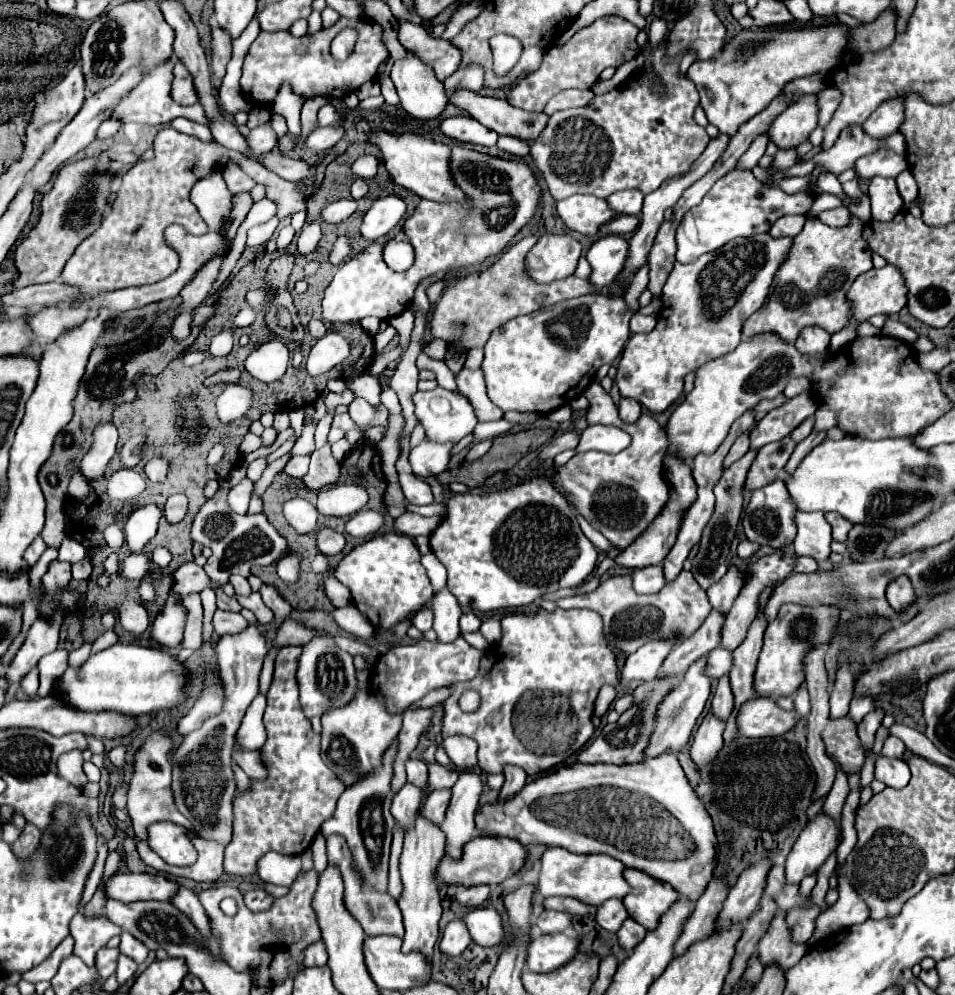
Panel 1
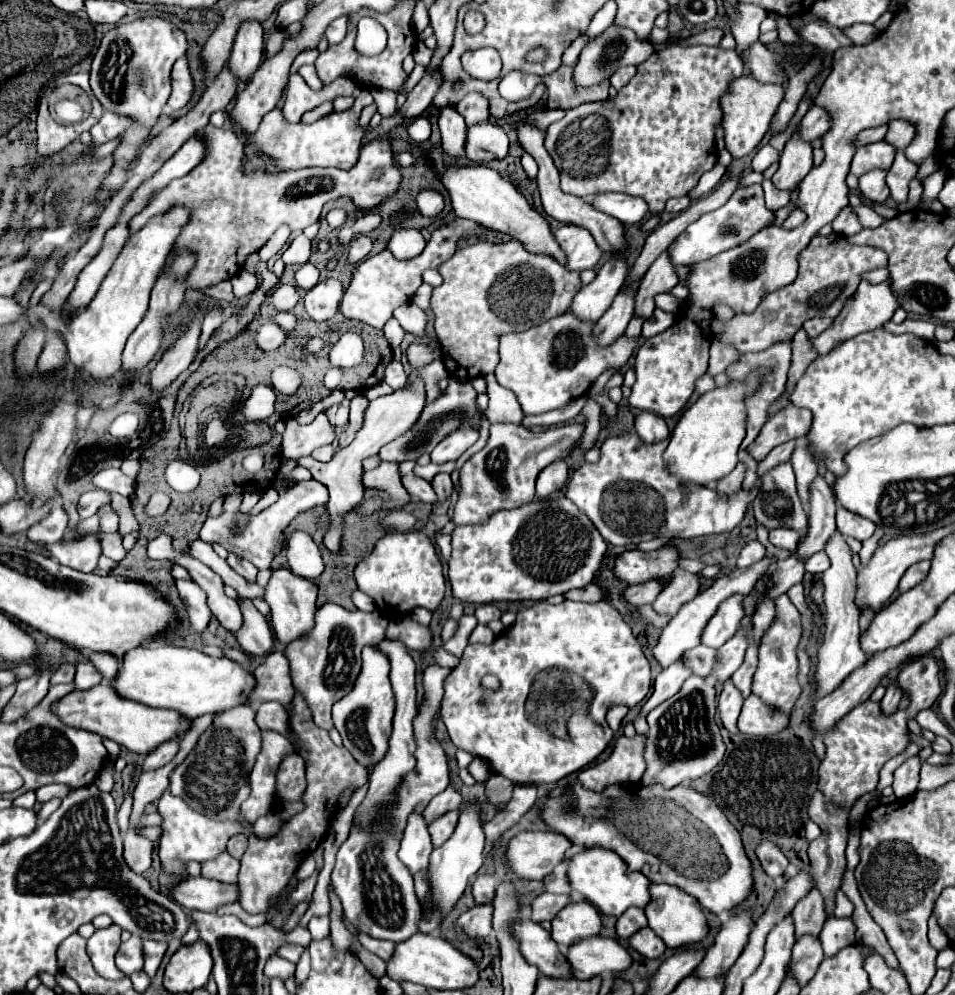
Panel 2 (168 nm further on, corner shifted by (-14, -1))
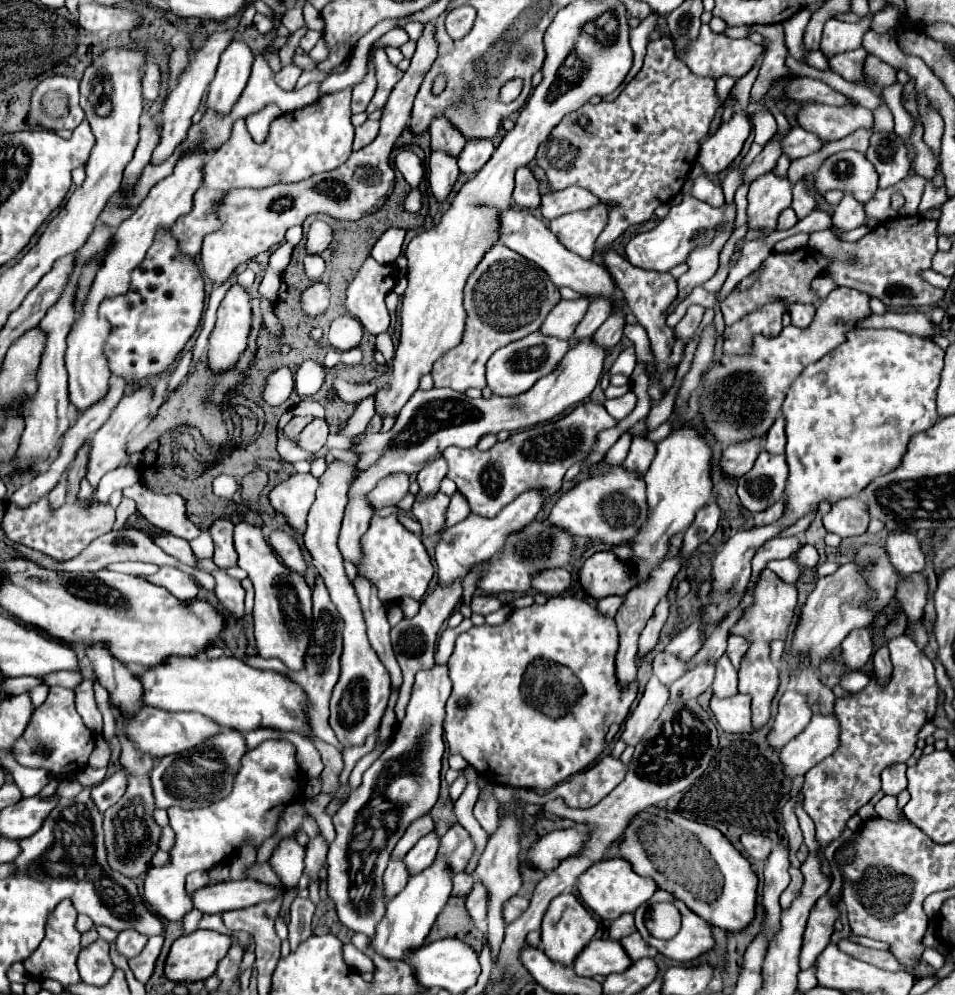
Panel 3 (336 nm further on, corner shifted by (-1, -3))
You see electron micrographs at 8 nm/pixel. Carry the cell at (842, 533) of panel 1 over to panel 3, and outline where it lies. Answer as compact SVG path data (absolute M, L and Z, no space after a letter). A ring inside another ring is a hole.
M849 497L837 501L829 513L823 515L823 527L839 537L863 535L869 525L869 515L861 497Z

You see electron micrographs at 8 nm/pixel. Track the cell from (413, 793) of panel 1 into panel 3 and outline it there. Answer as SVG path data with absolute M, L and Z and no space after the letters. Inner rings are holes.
M393 857L385 869L385 875L383 875L385 897L393 899L405 887L407 879L409 879L409 869L407 869L403 857Z

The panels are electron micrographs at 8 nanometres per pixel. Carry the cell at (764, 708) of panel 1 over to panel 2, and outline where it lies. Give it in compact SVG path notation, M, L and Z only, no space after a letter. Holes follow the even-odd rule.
M750 695L750 697L744 699L742 713L740 713L740 719L738 719L740 733L746 733L746 735L776 735L778 731L782 731L782 727L786 727L786 723L788 723L786 713L774 711L772 707L762 703L762 699L758 699L756 695Z

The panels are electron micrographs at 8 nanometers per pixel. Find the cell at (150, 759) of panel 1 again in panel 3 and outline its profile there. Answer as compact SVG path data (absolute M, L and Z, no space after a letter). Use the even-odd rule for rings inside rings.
M197 871L191 873L187 877L187 893L193 893L197 887L203 887L203 885L209 885L209 879L207 879L207 873Z

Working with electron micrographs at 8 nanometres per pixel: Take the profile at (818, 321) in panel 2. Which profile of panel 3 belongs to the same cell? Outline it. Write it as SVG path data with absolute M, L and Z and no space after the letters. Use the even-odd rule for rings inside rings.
M801 303L791 305L791 321L799 329L807 329L813 323L813 313L815 313L813 305L801 305Z

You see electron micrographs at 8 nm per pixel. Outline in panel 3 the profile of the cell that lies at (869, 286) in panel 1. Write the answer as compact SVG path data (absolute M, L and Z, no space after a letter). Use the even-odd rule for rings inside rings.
M837 287L825 301L817 307L817 315L807 329L797 329L793 325L783 327L779 337L755 337L753 353L743 357L727 357L707 371L701 415L705 417L707 429L721 443L737 443L751 439L755 435L765 435L773 421L779 417L781 403L785 399L785 389L795 381L795 377L809 365L829 353L833 347L841 345L857 323L871 315L869 295L857 289Z

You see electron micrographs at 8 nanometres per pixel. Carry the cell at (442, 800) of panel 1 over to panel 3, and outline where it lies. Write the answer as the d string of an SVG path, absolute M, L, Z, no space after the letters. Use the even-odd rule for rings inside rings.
M431 831L425 837L421 837L417 841L417 845L405 855L405 863L407 863L407 869L411 875L423 871L425 867L429 867L433 863L437 849L439 849L439 841L441 841L441 835L437 831Z

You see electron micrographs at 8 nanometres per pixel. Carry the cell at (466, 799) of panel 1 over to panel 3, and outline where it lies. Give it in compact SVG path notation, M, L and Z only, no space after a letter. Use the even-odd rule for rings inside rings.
M439 855L433 861L433 865L429 865L429 869L423 869L421 873L411 875L405 889L387 903L387 915L377 925L375 937L371 937L373 949L387 959L405 959L409 949L415 949L417 945L421 945L429 935L437 915L441 913L441 909L447 905L451 897L451 889L453 889L451 879L453 879L453 871L445 855Z

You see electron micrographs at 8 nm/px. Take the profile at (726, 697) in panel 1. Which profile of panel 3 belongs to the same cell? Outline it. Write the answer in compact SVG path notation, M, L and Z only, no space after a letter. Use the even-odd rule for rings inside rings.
M729 637L729 647L727 647L727 657L729 661L733 661L733 667L739 669L739 663L741 663L741 657L745 655L745 651L749 649L749 643L743 639L743 637Z

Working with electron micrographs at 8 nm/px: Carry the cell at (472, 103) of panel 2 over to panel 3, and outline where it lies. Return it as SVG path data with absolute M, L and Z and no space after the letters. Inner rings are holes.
M435 117L429 125L431 133L431 149L441 149L451 155L459 155L461 147L465 145L465 137L461 137L461 131L447 119L447 117Z

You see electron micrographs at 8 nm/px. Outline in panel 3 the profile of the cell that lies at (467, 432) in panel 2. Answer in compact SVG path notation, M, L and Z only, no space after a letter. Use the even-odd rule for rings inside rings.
M439 457L437 461L429 461L417 475L417 483L421 485L419 495L431 495L439 489L439 481L445 477L447 473L447 461L443 457Z

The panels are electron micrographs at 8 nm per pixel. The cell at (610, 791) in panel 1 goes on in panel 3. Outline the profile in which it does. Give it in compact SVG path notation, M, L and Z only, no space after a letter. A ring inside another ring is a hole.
M651 805L633 817L619 841L619 855L633 865L637 875L653 879L659 889L665 889L677 899L685 901L685 905L709 925L727 931L741 931L753 919L757 875L753 873L749 861L729 843L723 833L717 833L717 829L689 821L677 811Z

